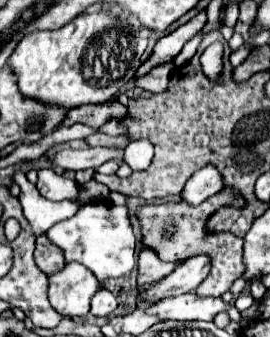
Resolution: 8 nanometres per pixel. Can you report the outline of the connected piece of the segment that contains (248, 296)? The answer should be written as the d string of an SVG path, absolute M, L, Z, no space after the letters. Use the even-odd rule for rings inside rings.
M248 281L244 287L245 293L240 295L235 301L235 307L240 311L248 309L254 302L254 298L250 292L250 281Z

